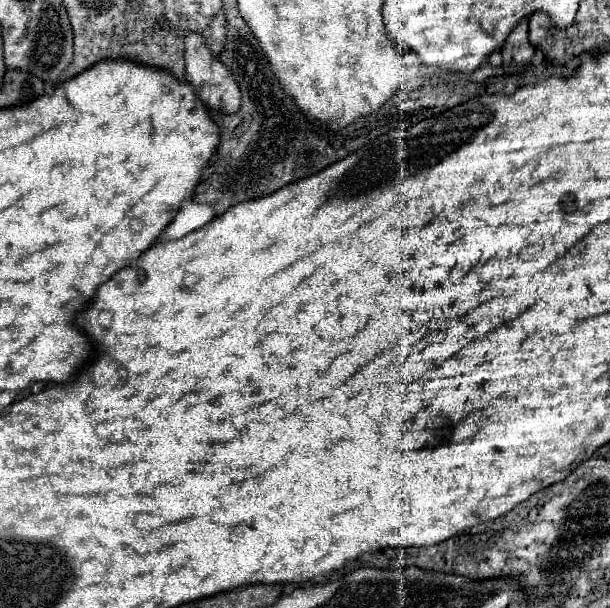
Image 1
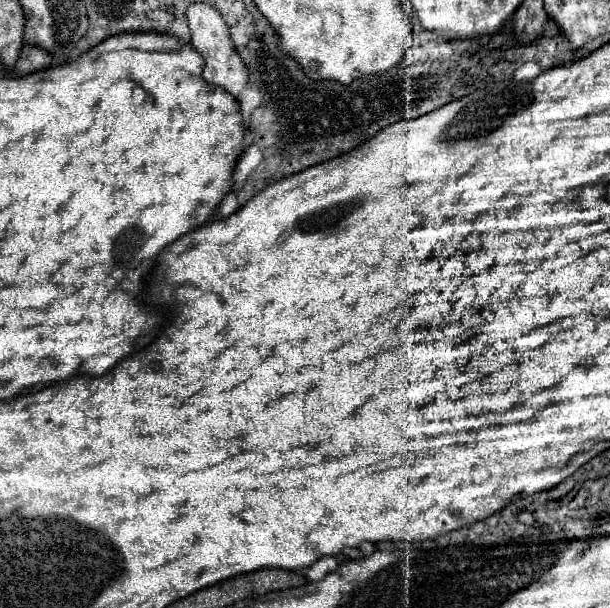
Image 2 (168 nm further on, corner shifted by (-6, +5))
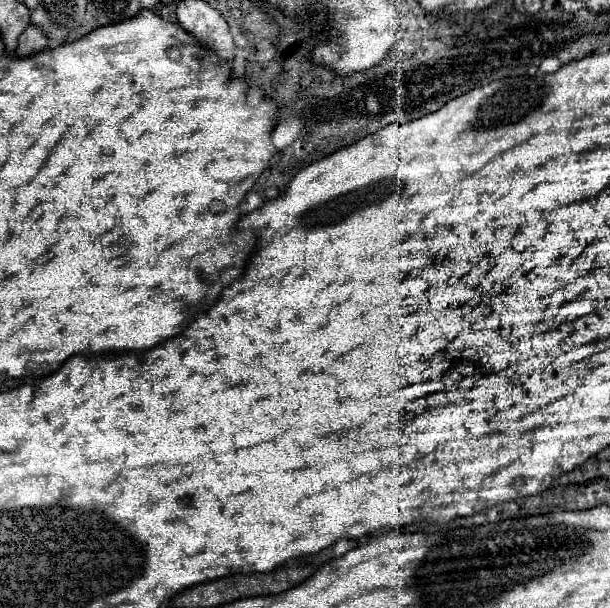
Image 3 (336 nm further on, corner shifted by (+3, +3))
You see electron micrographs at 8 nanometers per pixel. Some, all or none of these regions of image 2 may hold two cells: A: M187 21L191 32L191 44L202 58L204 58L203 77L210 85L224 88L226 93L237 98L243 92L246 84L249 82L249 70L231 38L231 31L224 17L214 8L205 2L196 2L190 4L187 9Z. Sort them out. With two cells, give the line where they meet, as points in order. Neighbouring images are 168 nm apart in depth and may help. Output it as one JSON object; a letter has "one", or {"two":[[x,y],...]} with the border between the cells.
{"A":"one"}

